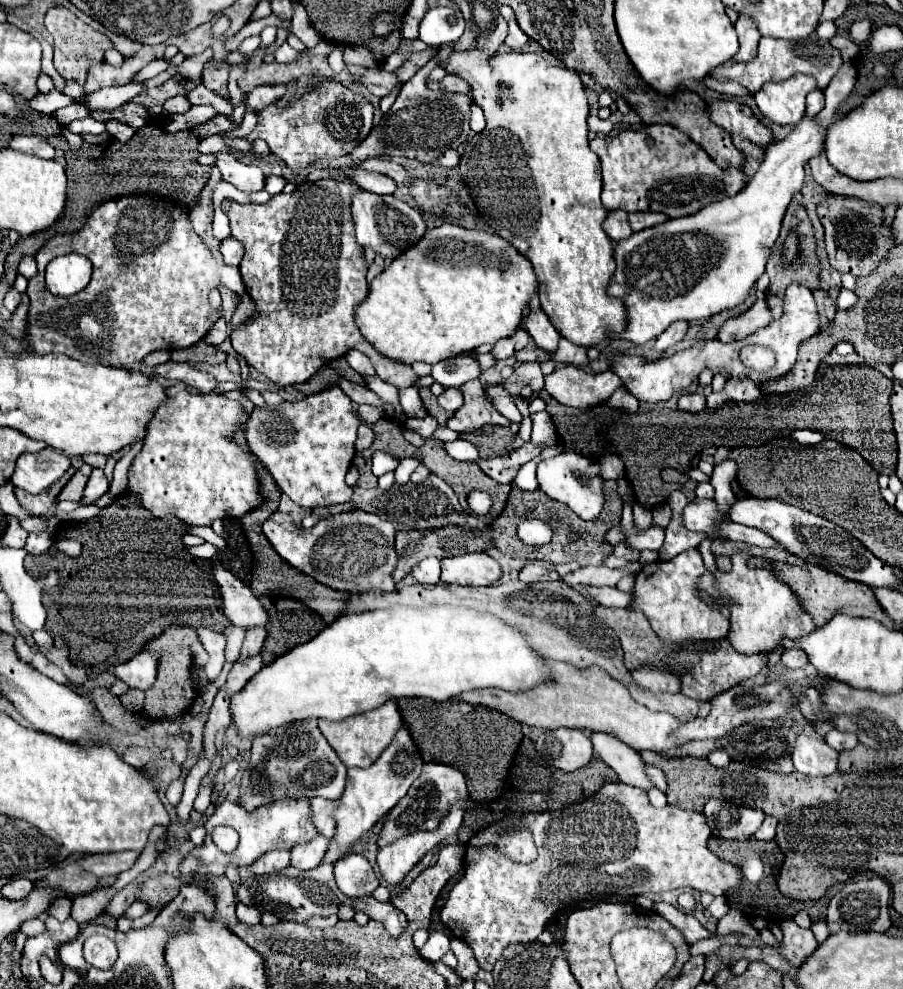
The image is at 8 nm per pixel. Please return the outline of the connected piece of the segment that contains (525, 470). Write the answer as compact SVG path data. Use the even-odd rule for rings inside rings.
M541 456L529 460L529 462L519 470L519 474L517 474L517 478L513 480L513 484L515 484L517 488L521 488L521 490L531 490L531 492L537 490L539 486L537 486L537 480L535 480L535 468L537 468L537 464L539 464L541 460L543 460Z

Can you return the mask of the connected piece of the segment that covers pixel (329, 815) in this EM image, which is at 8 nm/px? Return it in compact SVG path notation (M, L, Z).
M313 798L311 800L311 810L313 810L313 824L321 834L327 838L333 836L333 810L337 810L339 800L325 800L325 798Z

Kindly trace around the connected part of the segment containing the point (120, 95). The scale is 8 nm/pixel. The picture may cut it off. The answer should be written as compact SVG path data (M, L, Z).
M129 82L123 86L115 86L115 88L101 88L89 96L83 98L83 104L87 104L89 108L95 110L103 110L103 108L117 108L121 104L131 102L139 92L143 92L143 82Z

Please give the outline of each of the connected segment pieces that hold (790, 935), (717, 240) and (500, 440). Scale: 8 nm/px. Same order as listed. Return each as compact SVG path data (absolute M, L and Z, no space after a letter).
M793 920L783 922L783 942L777 942L769 928L759 931L765 946L775 948L783 958L787 958L793 966L801 966L807 956L811 956L817 948L817 940L809 928L797 926Z
M805 116L785 140L769 146L759 170L739 194L703 206L697 214L689 214L685 218L669 218L667 222L653 228L633 232L629 238L617 242L613 246L613 258L617 262L617 268L607 288L607 294L613 298L621 298L627 310L625 332L617 334L617 338L631 340L633 344L645 344L657 338L661 330L665 330L675 320L701 320L727 308L739 306L749 296L757 278L765 272L771 248L779 238L783 214L793 194L799 192L803 186L803 164L823 150L823 142L825 132L817 126L813 118Z
M495 426L493 434L477 434L477 430L467 430L461 434L467 438L473 446L477 446L479 456L499 456L511 452L511 442L515 440L515 434L507 426Z

